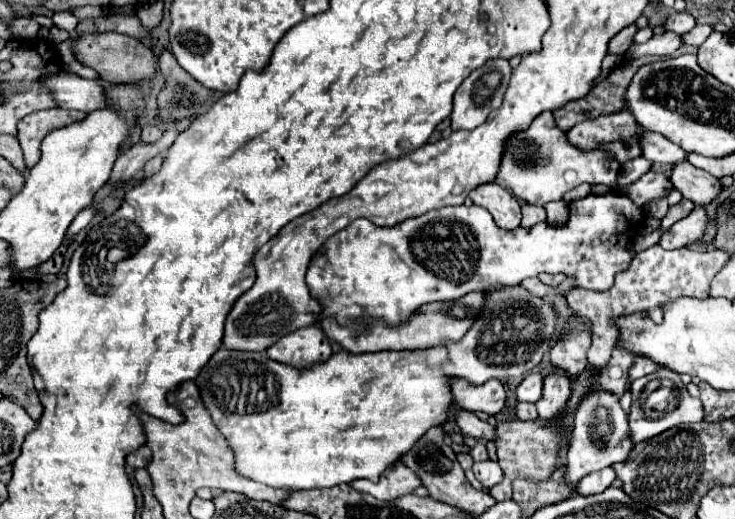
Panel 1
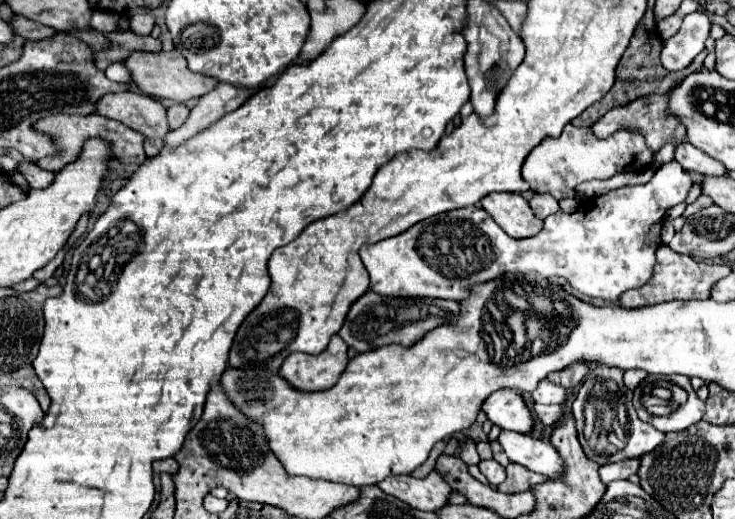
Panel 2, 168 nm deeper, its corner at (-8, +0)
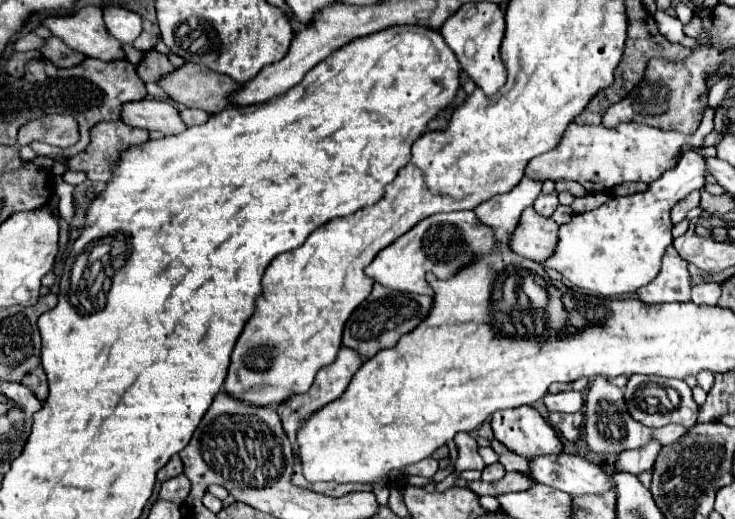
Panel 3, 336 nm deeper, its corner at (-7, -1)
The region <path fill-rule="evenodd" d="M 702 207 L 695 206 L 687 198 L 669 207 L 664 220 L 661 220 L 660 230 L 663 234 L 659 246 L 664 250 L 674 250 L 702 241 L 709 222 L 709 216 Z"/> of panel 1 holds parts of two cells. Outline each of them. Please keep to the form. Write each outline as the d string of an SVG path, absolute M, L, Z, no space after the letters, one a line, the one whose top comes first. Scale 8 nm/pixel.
M683 198L681 202L678 202L675 206L669 207L666 215L664 215L664 220L661 220L660 230L666 232L673 224L676 224L678 220L682 220L685 216L688 216L692 210L694 210L694 202Z
M695 206L688 216L678 220L676 224L663 232L659 246L662 246L664 250L674 250L687 248L691 244L702 241L706 232L706 224L709 222L709 216L702 207Z

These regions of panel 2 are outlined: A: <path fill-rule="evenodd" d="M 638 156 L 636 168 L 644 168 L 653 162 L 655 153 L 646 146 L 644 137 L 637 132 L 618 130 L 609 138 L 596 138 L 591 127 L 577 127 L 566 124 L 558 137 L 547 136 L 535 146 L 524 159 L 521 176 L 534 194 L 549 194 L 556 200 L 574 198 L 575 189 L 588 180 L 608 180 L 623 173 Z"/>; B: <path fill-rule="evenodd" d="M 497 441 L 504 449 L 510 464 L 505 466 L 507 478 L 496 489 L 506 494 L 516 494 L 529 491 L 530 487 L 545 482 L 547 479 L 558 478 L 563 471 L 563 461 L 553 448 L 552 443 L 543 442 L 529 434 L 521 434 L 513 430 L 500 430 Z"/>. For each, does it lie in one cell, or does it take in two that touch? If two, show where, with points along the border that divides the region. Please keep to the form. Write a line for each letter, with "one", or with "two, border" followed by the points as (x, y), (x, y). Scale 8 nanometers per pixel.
A: one
B: two, border (510, 462), (520, 463), (528, 469), (542, 473), (547, 478)

